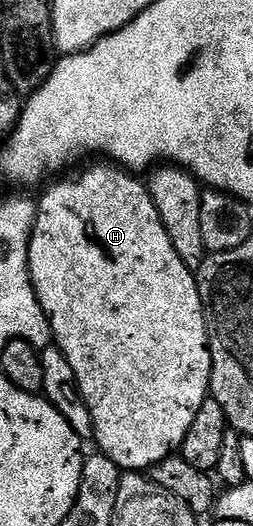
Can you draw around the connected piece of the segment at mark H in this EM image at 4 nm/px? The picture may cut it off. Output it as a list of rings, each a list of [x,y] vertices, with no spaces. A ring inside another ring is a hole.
[[[111,163],[95,164],[99,165],[85,170],[80,177],[75,177],[72,181],[48,184],[42,190],[43,198],[38,198],[37,201],[35,226],[29,243],[29,271],[37,299],[51,324],[54,344],[63,352],[65,359],[69,359],[73,375],[77,375],[79,393],[89,407],[89,415],[93,419],[93,441],[94,444],[99,444],[96,445],[98,452],[113,459],[113,463],[117,463],[121,471],[147,471],[178,450],[179,444],[185,439],[193,419],[197,416],[197,411],[201,411],[201,403],[209,399],[211,344],[207,338],[207,320],[203,314],[196,274],[189,267],[185,267],[185,263],[181,263],[181,258],[177,256],[177,251],[173,251],[173,243],[169,243],[169,235],[161,223],[161,215],[157,215],[157,207],[153,207],[153,199],[146,184],[142,180],[138,181],[135,178],[138,176],[132,175],[122,167],[116,167]]]

